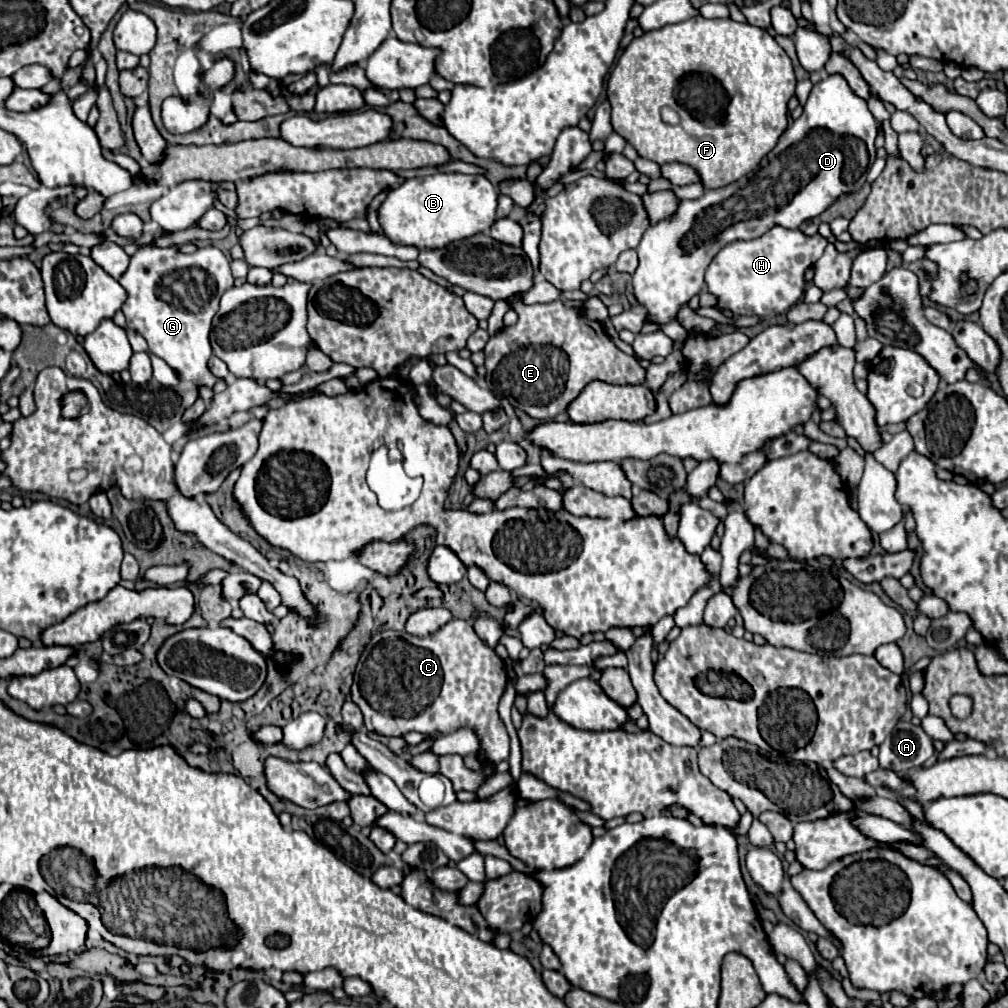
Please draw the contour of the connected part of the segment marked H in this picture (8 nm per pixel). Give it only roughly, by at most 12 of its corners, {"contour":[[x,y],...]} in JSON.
{"contour":[[774,226],[714,256],[718,308],[770,318],[804,292],[816,234]]}

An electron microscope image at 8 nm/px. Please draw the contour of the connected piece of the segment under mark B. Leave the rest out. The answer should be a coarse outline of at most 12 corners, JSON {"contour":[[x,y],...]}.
{"contour":[[486,176],[410,178],[378,210],[396,244],[444,248],[488,234]]}

